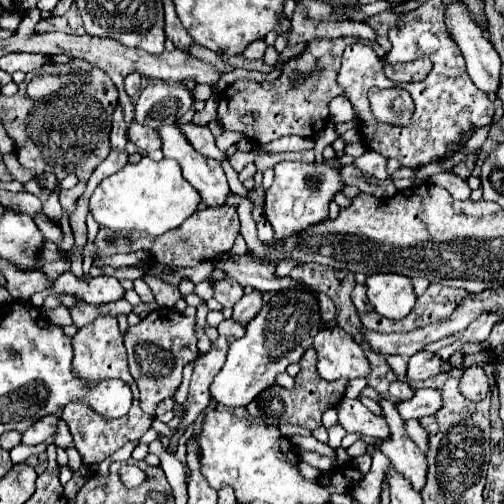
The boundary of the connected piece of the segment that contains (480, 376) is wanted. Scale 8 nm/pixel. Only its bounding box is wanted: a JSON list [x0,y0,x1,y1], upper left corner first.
[460,366,490,402]

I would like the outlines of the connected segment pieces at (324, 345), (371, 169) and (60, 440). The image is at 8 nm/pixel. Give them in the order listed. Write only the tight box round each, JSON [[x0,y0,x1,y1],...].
[[314,328,370,380],[356,150,386,178],[54,420,74,450]]

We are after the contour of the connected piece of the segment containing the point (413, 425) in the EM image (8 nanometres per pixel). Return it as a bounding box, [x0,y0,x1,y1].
[406,420,428,452]

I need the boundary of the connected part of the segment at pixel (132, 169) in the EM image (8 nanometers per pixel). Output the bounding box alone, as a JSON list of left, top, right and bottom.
[90,156,202,236]

